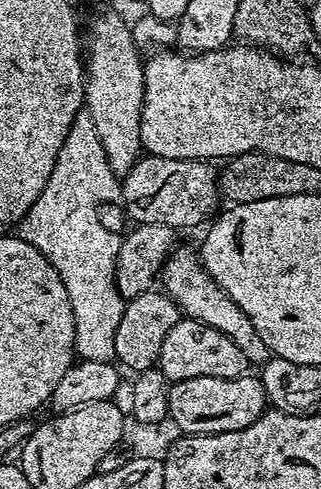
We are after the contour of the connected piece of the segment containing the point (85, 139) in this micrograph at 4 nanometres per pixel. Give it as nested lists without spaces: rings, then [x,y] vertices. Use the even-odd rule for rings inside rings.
[[[83,112],[76,116],[60,148],[60,156],[56,156],[56,164],[52,164],[52,176],[48,176],[48,184],[44,184],[44,192],[36,196],[36,204],[28,208],[28,212],[18,221],[16,227],[17,237],[39,250],[48,260],[48,264],[56,268],[60,280],[64,280],[68,300],[72,300],[74,352],[83,362],[88,360],[109,362],[114,358],[116,328],[120,328],[120,316],[124,316],[127,303],[127,299],[122,297],[116,284],[116,256],[120,256],[123,235],[108,232],[108,228],[104,228],[98,215],[103,204],[113,203],[121,199],[121,196],[120,179],[112,172],[112,167],[108,164],[108,156],[104,156],[100,136],[96,136],[96,127],[93,126],[89,114]]]

